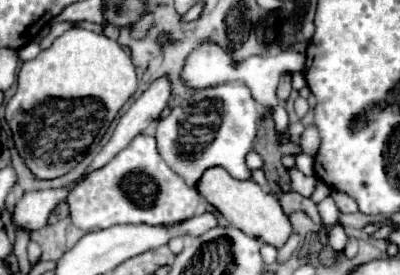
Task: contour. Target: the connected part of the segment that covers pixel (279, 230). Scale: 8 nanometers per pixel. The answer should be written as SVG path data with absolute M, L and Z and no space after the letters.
M211 168L201 178L199 192L209 204L213 204L221 212L221 216L229 224L235 224L235 228L239 228L241 232L245 232L251 238L261 240L263 244L271 244L275 248L283 248L287 238L289 238L289 234L293 232L289 216L283 212L279 200L273 194L265 192L253 180L233 180L223 168Z

